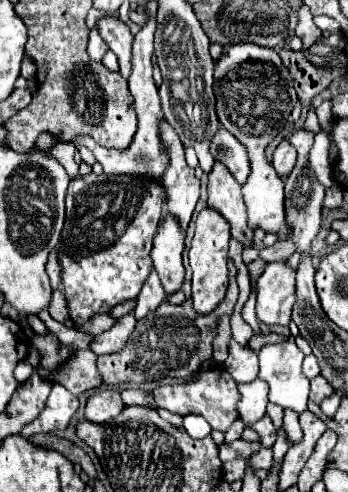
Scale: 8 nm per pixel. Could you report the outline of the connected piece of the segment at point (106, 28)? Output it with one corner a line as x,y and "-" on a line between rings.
105,16
97,20
97,30
101,38
107,42
109,50
117,54
121,64
119,72
123,74
123,78
127,78
131,72
131,44
133,44
133,34
129,32
129,26
123,24
119,18

